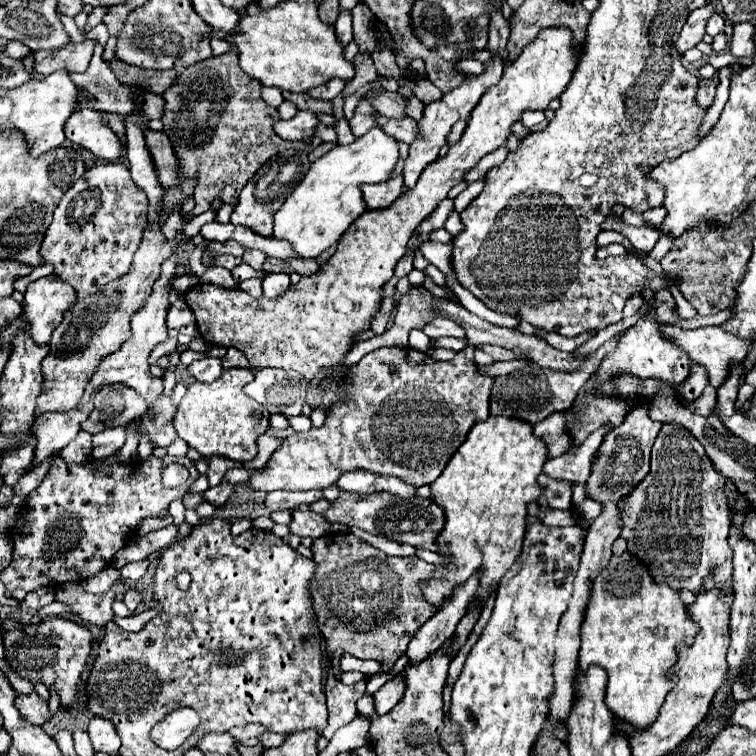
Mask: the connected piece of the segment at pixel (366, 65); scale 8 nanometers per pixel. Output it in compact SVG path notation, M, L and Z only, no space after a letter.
M357 54L355 60L353 60L353 64L357 66L357 68L355 68L355 78L345 86L343 96L353 94L357 88L361 88L363 84L373 82L373 80L379 76L377 70L375 70L375 66L373 66L373 60L371 60L369 54Z

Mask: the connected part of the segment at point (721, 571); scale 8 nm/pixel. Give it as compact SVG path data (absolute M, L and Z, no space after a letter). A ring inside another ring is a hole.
M663 424L653 452L651 462L659 462L661 468L653 468L645 480L621 500L623 510L623 532L621 536L627 538L627 550L639 556L657 584L667 584L675 590L687 588L693 594L701 592L703 588L721 588L721 592L733 594L733 586L729 584L733 574L733 552L727 544L729 538L729 508L727 498L723 494L725 480L719 472L715 472L709 456L705 454L703 446L691 436L691 432L683 430L677 424Z

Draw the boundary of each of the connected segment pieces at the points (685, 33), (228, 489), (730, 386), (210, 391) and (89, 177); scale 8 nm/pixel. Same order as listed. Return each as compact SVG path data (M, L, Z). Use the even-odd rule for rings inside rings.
M707 4L707 6L703 6L703 8L689 14L689 18L687 18L687 22L685 22L685 26L679 34L679 40L677 40L677 52L679 54L685 54L689 48L697 46L703 40L705 24L707 24L707 20L713 12L715 12L713 6Z
M221 482L221 484L217 484L217 486L203 492L203 502L213 504L215 508L223 508L231 494L233 494L233 486L229 482Z
M741 364L731 366L731 376L717 390L717 406L715 406L717 416L733 416L735 398L737 398L737 390L739 390L739 376L741 376Z
M233 368L223 370L221 378L211 384L193 382L187 388L173 420L177 434L205 458L219 454L235 462L253 460L257 456L257 438L269 428L269 412L243 394L243 386L251 380L253 372L249 368Z
M119 162L101 164L95 168L89 168L81 180L77 180L61 198L59 206L53 212L53 222L45 234L45 240L41 244L41 256L47 264L55 266L55 274L61 276L67 284L71 284L77 290L77 298L83 300L91 292L95 294L103 284L127 274L131 266L133 252L139 248L141 232L147 224L147 196L141 192L131 176L129 170Z

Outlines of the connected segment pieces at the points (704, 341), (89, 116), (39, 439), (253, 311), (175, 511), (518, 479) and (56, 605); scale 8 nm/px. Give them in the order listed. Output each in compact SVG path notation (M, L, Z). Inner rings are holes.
M661 326L661 332L665 332L665 336L673 340L673 344L677 344L683 352L687 352L687 356L693 362L699 362L707 368L709 384L713 388L721 386L721 380L725 380L725 372L729 372L729 364L733 364L733 360L745 360L753 348L753 344L745 344L745 340L737 340L737 336L731 336L731 332L725 332L721 326L709 326L709 328L697 328L697 330Z
M79 108L65 122L65 136L73 144L89 150L97 158L117 160L121 152L119 138L113 134L109 126L101 122L101 114L91 108Z
M71 410L65 414L59 412L47 412L35 424L31 426L31 434L35 436L35 450L33 450L33 462L31 470L41 464L45 458L53 456L61 448L65 448L77 434L81 422L89 416L89 410Z
M545 28L541 32L541 36L537 40L533 40L533 44L527 44L523 48L521 56L505 68L499 84L491 86L483 94L483 98L471 112L467 130L463 132L461 140L449 148L447 156L439 158L435 164L429 164L423 170L417 186L413 190L407 190L403 196L399 196L395 200L395 204L391 204L389 208L383 208L383 210L363 212L363 216L359 220L355 220L353 228L349 228L349 232L345 232L345 236L341 236L341 240L337 244L337 252L319 268L319 272L313 276L301 276L301 280L297 284L291 284L291 288L289 288L289 292L285 292L285 296L253 298L253 296L241 292L239 288L225 290L215 284L193 286L185 294L185 302L189 304L191 312L195 314L197 328L199 328L203 340L207 344L215 344L215 346L223 346L223 348L233 346L233 348L241 350L247 356L251 368L281 368L281 370L301 372L303 378L307 380L307 404L311 406L311 410L321 408L323 412L329 412L335 404L347 402L349 392L345 392L345 380L347 380L349 368L345 366L345 356L355 342L353 336L369 330L371 318L381 310L383 286L393 278L397 262L405 256L411 234L439 206L439 202L447 198L449 190L463 180L465 172L471 166L475 166L485 154L507 144L507 138L511 136L511 124L515 120L521 120L521 114L525 110L545 110L553 98L561 96L561 92L567 88L567 84L571 80L573 70L577 68L581 50L583 50L583 44L573 44L573 36L567 28ZM317 372L325 372L323 378L335 378L331 382L329 390L323 390L321 386L311 386Z
M175 498L175 500L169 504L169 512L171 512L171 516L175 518L175 526L179 526L179 524L185 520L185 504L183 504L183 498Z
M491 416L471 428L445 472L431 484L431 498L445 512L445 528L441 536L437 536L437 554L451 556L449 562L441 562L441 568L421 584L425 602L437 612L443 610L453 590L475 572L481 572L479 588L467 610L473 606L483 608L487 598L497 590L499 580L521 554L523 532L527 528L527 504L541 496L537 476L545 462L547 446L541 438L533 436L531 424L515 418Z
M54 601L41 609L39 609L35 614L33 614L33 618L27 622L27 624L39 624L41 620L50 617L57 616L63 612L69 612L69 607L61 602Z

